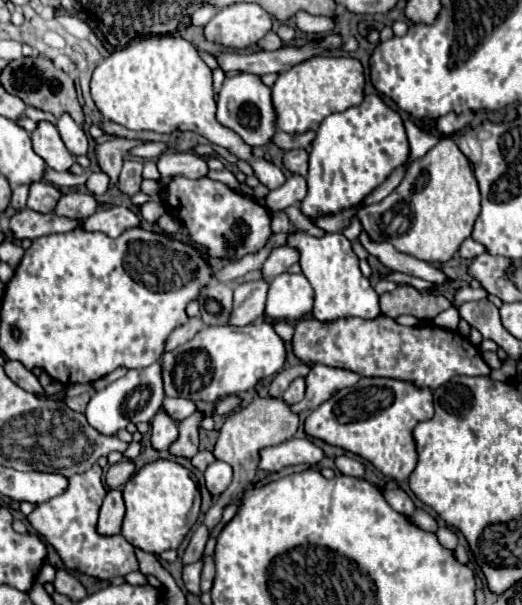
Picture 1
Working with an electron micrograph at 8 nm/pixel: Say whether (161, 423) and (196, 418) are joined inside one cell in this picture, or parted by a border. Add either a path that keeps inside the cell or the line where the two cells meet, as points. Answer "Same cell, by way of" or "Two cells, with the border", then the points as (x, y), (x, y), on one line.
Two cells, with the border (168, 451), (170, 444), (172, 444), (172, 442), (174, 442), (174, 440), (176, 440), (176, 438), (178, 438), (179, 436), (177, 427), (178, 422)

